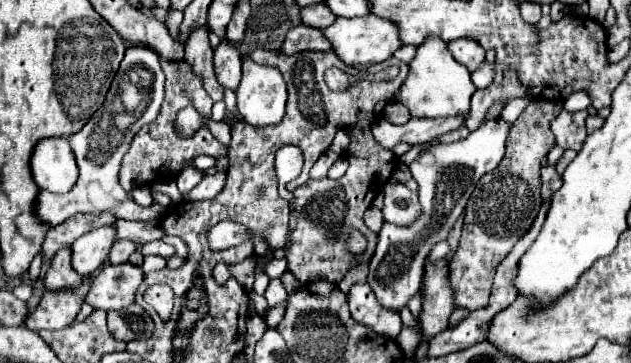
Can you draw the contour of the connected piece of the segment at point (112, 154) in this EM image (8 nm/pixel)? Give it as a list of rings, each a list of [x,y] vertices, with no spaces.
[[[145,46],[127,48],[125,58],[111,82],[103,106],[91,116],[91,120],[81,128],[81,132],[69,138],[69,144],[73,148],[79,166],[79,180],[75,188],[69,190],[67,194],[49,194],[41,190],[37,200],[37,216],[41,220],[47,220],[51,226],[57,226],[79,212],[91,212],[91,214],[111,212],[117,220],[123,218],[123,220],[155,222],[165,214],[165,208],[159,204],[141,208],[129,198],[127,190],[123,190],[119,184],[121,160],[127,154],[135,134],[145,124],[153,122],[159,114],[159,108],[163,104],[163,82],[165,80],[163,80],[161,62],[155,50]]]

